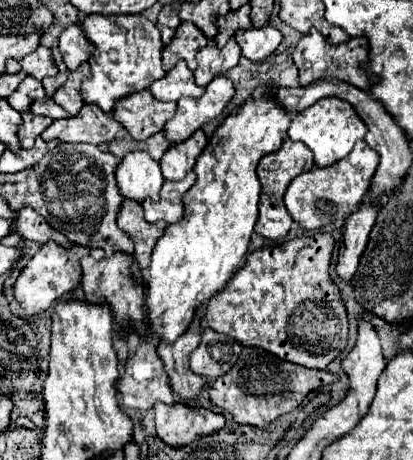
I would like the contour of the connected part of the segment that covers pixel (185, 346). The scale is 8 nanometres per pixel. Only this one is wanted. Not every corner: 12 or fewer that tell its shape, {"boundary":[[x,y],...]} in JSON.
{"boundary":[[201,318],[175,342],[159,342],[173,392],[197,406],[209,384],[189,368],[189,354],[201,344]]}

